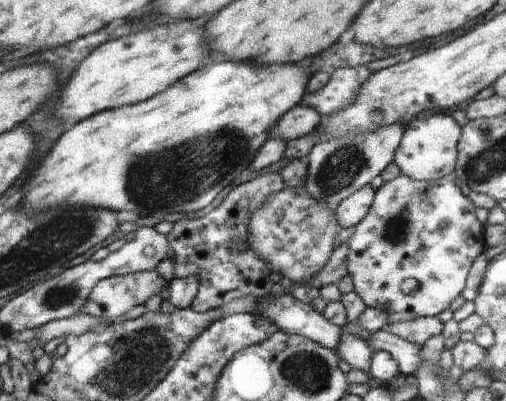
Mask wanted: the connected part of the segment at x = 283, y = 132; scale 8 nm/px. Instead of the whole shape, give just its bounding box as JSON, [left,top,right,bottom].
[269,103,322,143]

